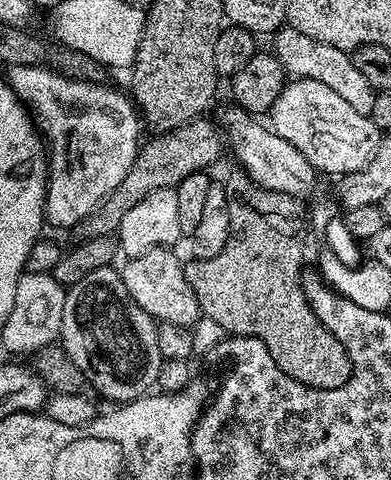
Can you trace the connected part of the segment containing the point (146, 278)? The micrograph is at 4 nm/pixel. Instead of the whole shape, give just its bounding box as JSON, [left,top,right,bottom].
[120,247,200,327]

